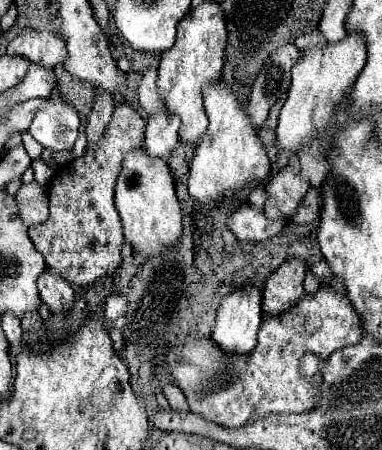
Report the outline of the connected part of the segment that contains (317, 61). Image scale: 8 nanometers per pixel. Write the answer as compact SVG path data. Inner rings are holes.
M347 35L335 45L311 47L311 51L301 53L299 61L293 65L291 87L275 129L277 147L281 151L297 151L321 135L321 131L329 125L335 107L359 77L359 71L365 65L365 55L365 43L359 35Z

